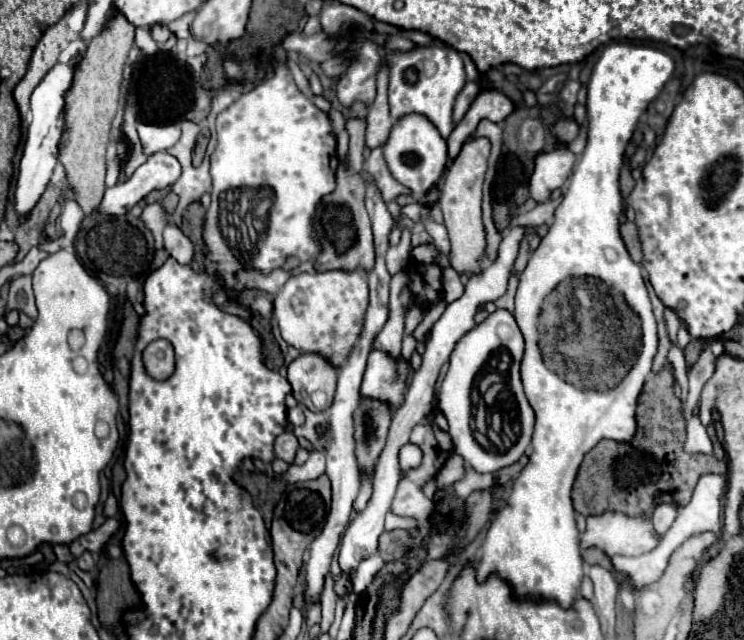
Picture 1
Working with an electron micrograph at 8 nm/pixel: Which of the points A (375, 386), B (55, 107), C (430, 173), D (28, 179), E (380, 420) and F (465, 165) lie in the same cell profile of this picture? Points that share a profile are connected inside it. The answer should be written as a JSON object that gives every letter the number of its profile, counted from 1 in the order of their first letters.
{"A":1,"B":2,"C":3,"D":2,"E":4,"F":5}

